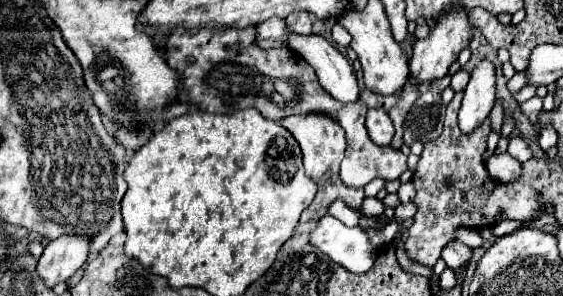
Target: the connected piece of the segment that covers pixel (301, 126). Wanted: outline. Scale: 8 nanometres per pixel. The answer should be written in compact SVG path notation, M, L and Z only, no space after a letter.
M305 113L305 115L285 117L281 121L281 125L297 139L297 143L301 147L301 153L305 157L305 171L319 187L313 203L303 211L301 221L311 221L311 219L319 221L327 213L327 207L335 199L343 199L347 203L347 207L361 211L361 203L365 199L363 189L345 187L339 179L339 165L341 165L341 159L343 159L343 153L345 153L345 131L339 125L339 121L333 121L333 117L323 115L323 113Z

